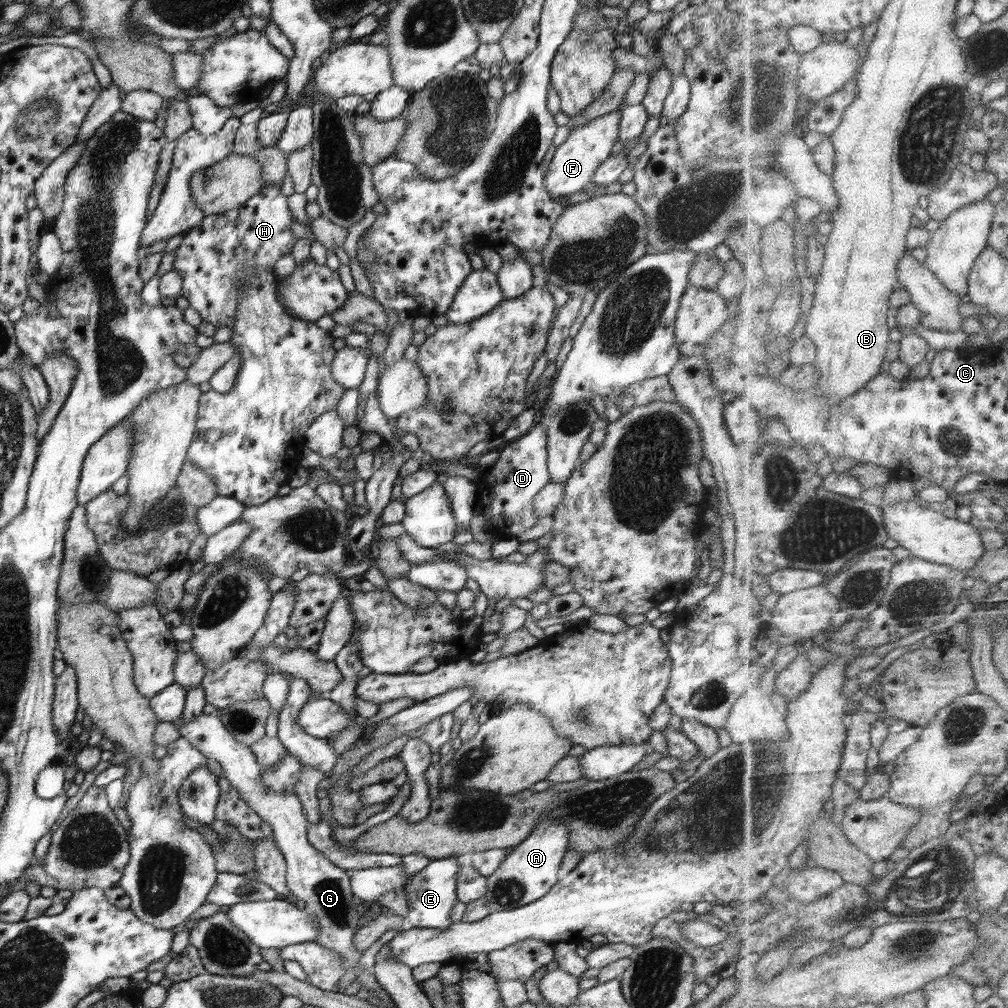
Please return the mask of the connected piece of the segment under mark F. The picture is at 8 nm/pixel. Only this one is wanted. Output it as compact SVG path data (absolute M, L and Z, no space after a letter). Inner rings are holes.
M614 110L571 129L566 141L556 147L555 154L545 174L545 189L554 200L565 201L570 194L582 192L588 184L593 186L596 169L612 154L613 146L619 141L620 110Z

